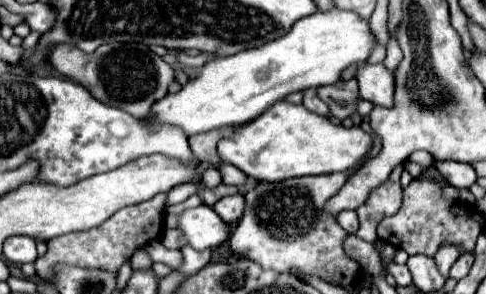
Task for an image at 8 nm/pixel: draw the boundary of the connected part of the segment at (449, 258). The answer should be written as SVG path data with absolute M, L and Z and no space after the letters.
M443 245L443 247L437 251L435 263L437 263L439 271L441 271L445 277L449 277L449 267L457 261L459 255L461 255L461 249L457 249L455 245Z

